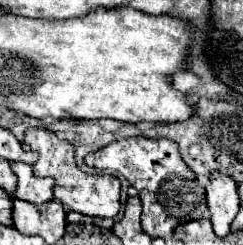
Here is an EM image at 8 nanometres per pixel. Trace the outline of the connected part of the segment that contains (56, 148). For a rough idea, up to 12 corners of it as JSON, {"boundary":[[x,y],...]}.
{"boundary":[[28,129],[36,177],[54,199],[86,217],[116,217],[120,181],[82,173],[74,147],[48,129]]}

